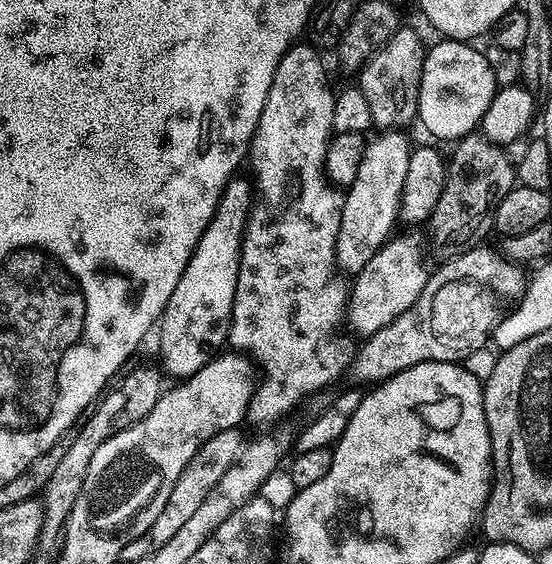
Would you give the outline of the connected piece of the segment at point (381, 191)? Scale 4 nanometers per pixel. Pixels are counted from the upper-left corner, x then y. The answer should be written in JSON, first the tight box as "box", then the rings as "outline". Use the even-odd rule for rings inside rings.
{"box":[335,131,413,275],"outline":[[[383,131],[380,137],[370,138],[365,147],[365,153],[361,159],[361,167],[357,167],[357,179],[346,186],[343,198],[343,210],[341,211],[341,227],[337,231],[337,247],[335,248],[335,260],[338,268],[344,274],[354,275],[377,255],[377,251],[392,236],[395,221],[400,220],[399,204],[401,195],[405,187],[405,175],[409,175],[409,159],[413,148],[412,142],[407,142],[406,132],[403,131]]]}

